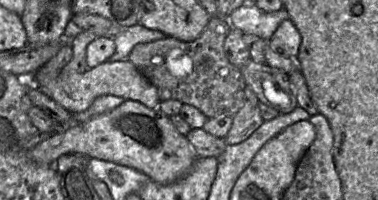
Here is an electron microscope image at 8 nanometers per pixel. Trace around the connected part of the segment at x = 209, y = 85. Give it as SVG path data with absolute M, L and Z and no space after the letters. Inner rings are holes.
M211 17L202 34L192 42L183 42L173 37L165 37L150 43L134 46L128 60L158 90L160 102L175 99L199 109L208 119L233 117L242 106L245 80L240 69L231 64L224 52L224 41L232 29L228 18Z

